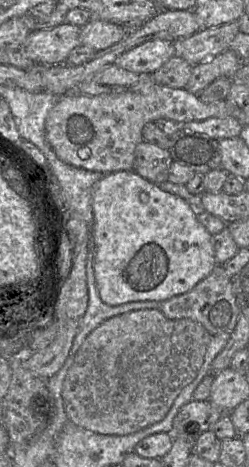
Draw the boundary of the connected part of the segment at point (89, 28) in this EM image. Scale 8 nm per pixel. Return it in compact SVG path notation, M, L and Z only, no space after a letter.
M91 18L80 30L80 43L102 51L126 36L125 28L116 23Z

